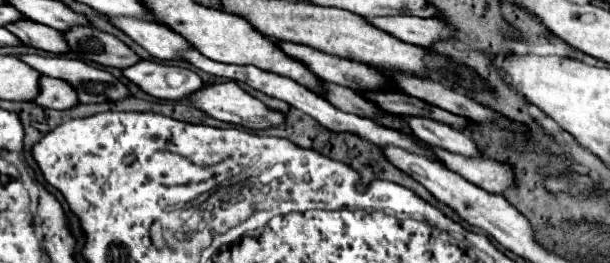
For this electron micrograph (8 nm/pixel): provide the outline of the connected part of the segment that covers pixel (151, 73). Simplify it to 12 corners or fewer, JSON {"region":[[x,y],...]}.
{"region":[[149,60],[123,74],[147,94],[183,100],[205,86],[189,68]]}

